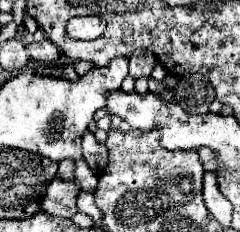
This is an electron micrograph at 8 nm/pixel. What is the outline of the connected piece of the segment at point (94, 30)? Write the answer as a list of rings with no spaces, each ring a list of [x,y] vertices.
[[[78,16],[68,20],[66,36],[76,40],[94,40],[98,38],[106,28],[106,22],[100,16]]]

